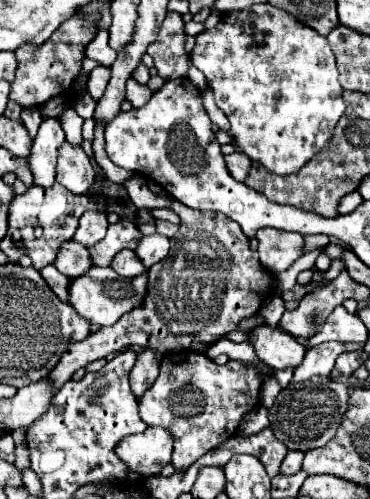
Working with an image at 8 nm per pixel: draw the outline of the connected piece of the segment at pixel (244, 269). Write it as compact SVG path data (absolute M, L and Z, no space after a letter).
M140 175L128 179L122 187L138 209L172 209L180 217L180 231L170 241L168 257L148 269L150 285L144 305L132 309L114 325L100 327L98 333L88 335L84 341L68 345L60 365L50 373L54 393L70 381L76 369L118 353L128 345L154 347L160 353L178 353L190 349L192 341L214 343L224 333L234 331L242 319L260 311L262 303L272 295L272 275L262 267L256 251L250 249L248 237L244 237L240 225L230 217L188 209L166 193L152 193Z

